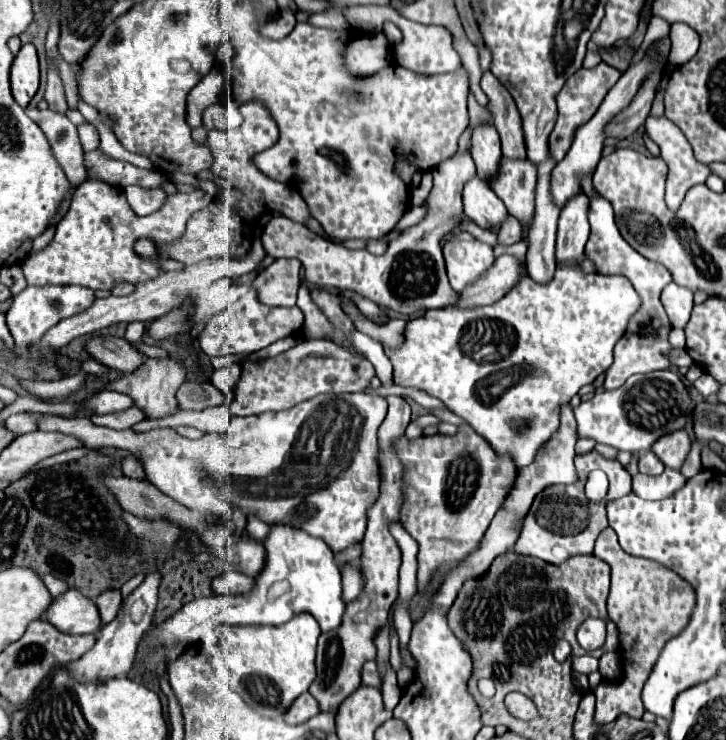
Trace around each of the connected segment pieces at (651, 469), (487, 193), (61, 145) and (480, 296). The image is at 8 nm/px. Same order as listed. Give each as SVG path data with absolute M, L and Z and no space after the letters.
M644 452L644 454L640 456L638 468L640 468L642 474L652 474L652 476L664 472L664 464L662 464L656 456L652 456L652 452Z
M474 176L464 186L462 200L464 200L464 214L470 220L474 220L480 228L500 226L508 216L504 202L500 202L498 196L492 192L492 188L484 184L484 180L480 180L478 176Z
M26 108L26 114L40 126L44 136L48 138L52 154L56 156L60 168L64 168L68 180L72 184L80 184L86 176L86 166L76 126L68 118L52 110Z
M498 256L496 264L472 284L472 288L464 288L464 292L458 292L464 296L460 304L454 308L476 308L476 306L486 306L492 304L494 300L500 300L520 278L520 266L514 256Z

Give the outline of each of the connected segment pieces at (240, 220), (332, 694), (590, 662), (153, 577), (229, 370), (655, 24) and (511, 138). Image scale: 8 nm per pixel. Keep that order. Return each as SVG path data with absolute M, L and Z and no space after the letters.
M244 104L242 116L244 122L236 130L210 130L206 136L206 146L214 154L214 162L210 166L210 172L216 176L228 180L234 186L232 190L224 190L218 198L214 198L210 204L206 204L202 210L194 212L186 222L186 232L180 236L176 244L166 244L164 254L176 262L182 262L184 266L196 264L206 258L216 256L244 256L252 246L252 230L256 230L256 218L268 208L282 212L286 218L296 222L306 222L310 218L308 206L298 194L298 190L292 184L282 184L276 180L270 180L252 162L252 156L258 152L270 148L278 140L278 128L268 110L262 108L262 104Z
M388 396L388 416L378 430L378 444L384 450L384 458L382 458L384 484L380 488L378 502L368 512L368 528L366 528L366 534L364 534L364 540L362 540L364 550L362 550L362 558L360 558L360 570L362 570L362 578L364 578L364 588L362 588L362 594L346 606L344 624L340 624L340 628L336 628L336 632L320 634L320 638L318 638L316 680L310 684L308 692L320 704L320 712L336 712L340 702L346 696L350 696L362 684L360 682L362 664L376 658L374 636L388 622L390 606L398 598L400 548L398 548L396 540L392 538L388 526L390 526L390 522L398 520L398 514L400 514L400 508L402 508L404 470L402 470L402 462L394 456L392 438L402 436L408 422L410 422L408 402L400 396Z
M586 654L580 657L573 657L572 668L579 673L589 675L598 670L599 662L598 659Z
M150 572L148 578L128 596L122 600L118 616L100 630L98 640L92 650L88 650L80 660L70 662L68 668L78 680L88 680L88 682L100 682L106 678L116 678L116 676L126 676L128 670L132 668L136 646L142 638L142 634L150 628L152 616L158 604L158 584L160 584L160 572Z
M234 363L230 366L214 370L210 380L212 384L226 396L229 392L234 390L240 378L241 371L241 365Z
M653 16L648 24L643 43L640 46L640 50L634 54L634 60L632 60L632 62L640 62L648 46L650 46L650 44L659 38L668 35L670 28L671 24L666 20L658 16Z
M492 72L482 74L480 88L488 96L488 110L494 116L494 126L500 134L502 154L506 158L526 158L522 120L510 92L494 78Z

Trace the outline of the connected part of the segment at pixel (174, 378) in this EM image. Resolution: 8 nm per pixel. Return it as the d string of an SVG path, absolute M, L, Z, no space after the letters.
M166 356L166 358L146 358L140 368L136 368L130 374L120 376L118 380L104 386L104 390L116 390L124 392L134 398L134 404L146 412L148 418L164 418L168 414L178 412L176 402L176 390L186 380L186 366L182 360Z

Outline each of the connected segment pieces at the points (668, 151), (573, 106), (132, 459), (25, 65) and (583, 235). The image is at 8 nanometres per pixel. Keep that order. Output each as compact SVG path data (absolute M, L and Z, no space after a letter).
M666 116L662 118L648 118L645 121L645 132L648 137L660 146L660 152L662 152L662 158L668 166L668 180L666 180L666 204L670 208L678 208L678 204L682 202L684 194L688 188L692 188L694 184L702 184L708 176L710 176L710 170L708 166L700 164L694 160L694 154L692 154L692 148L685 138L684 134L672 124L668 122Z
M600 62L594 68L580 68L578 72L574 72L564 88L556 94L556 106L558 106L558 118L554 124L554 130L550 134L550 152L556 160L562 160L572 144L572 136L576 136L576 128L580 128L582 124L586 124L598 110L598 106L602 104L604 96L608 94L608 90L618 82L618 78L622 76L622 72L618 72L616 68Z
M130 454L130 456L122 458L122 474L128 476L128 478L134 478L134 480L148 480L144 476L142 460L136 454Z
M22 44L10 68L10 86L14 100L24 108L38 90L38 56L34 44Z
M580 192L574 200L568 200L560 210L556 232L556 260L578 260L584 256L584 246L590 234L588 224L588 196Z

